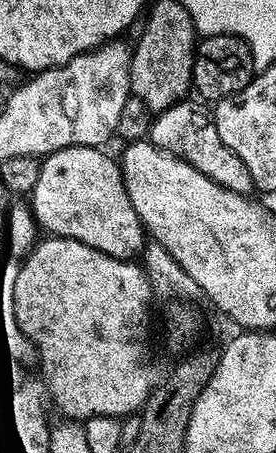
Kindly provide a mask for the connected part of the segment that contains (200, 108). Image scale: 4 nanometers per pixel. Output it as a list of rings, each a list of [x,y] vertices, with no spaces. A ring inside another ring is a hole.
[[[182,101],[165,111],[152,120],[147,131],[148,142],[177,156],[185,163],[190,163],[199,173],[203,173],[211,181],[215,181],[221,187],[231,189],[240,195],[249,195],[254,190],[253,178],[241,158],[227,147],[223,137],[219,135],[217,121],[212,110],[209,111],[204,102],[189,103]]]

